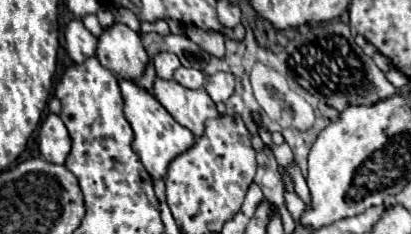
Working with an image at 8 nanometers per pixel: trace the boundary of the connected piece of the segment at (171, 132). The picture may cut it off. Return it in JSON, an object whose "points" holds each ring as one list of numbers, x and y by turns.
{"points":[[121,78,119,88,121,88,121,94,123,94,123,102,125,102,125,118,133,128,133,150,141,158,145,170,153,178,163,178,169,162,177,154,181,154,183,150,193,146,195,136,187,128,183,128,179,122,175,122,175,118,157,102,157,98,153,94,143,90,133,80]]}

